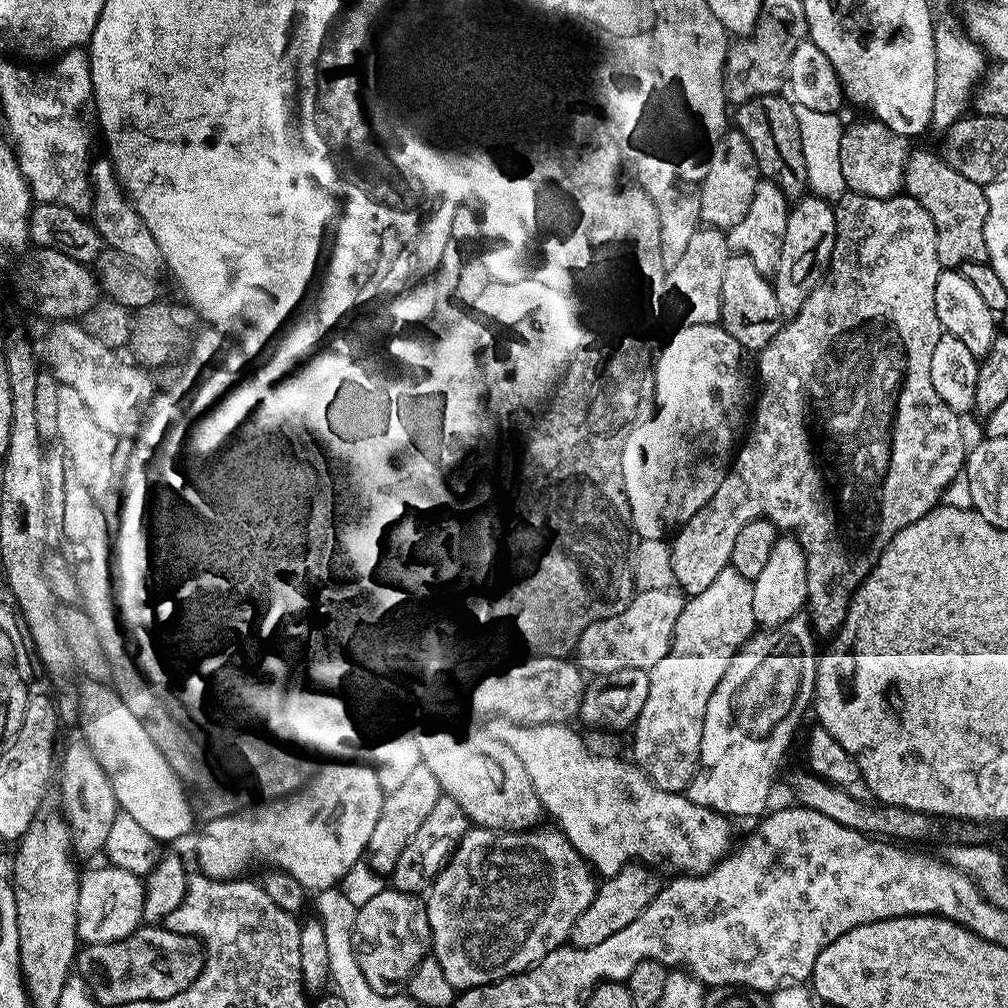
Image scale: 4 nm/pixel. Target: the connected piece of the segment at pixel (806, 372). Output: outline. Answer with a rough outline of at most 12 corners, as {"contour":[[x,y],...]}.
{"contour":[[835,201],[752,437],[671,537],[712,591],[768,520],[817,637],[966,468],[934,218]]}

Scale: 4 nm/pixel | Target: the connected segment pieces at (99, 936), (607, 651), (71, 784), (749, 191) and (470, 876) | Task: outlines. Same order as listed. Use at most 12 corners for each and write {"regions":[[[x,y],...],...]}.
{"regions":[[[80,876],[76,939],[110,944],[144,919],[141,877]],[[637,591],[574,653],[585,673],[651,670],[671,652],[685,597]],[[86,745],[58,764],[60,806],[77,857],[101,855],[118,815]],[[725,131],[698,184],[707,227],[738,226],[762,177],[754,146]],[[559,830],[469,834],[427,889],[457,990],[571,937],[594,872]]]}

